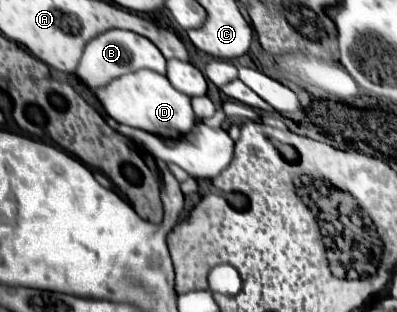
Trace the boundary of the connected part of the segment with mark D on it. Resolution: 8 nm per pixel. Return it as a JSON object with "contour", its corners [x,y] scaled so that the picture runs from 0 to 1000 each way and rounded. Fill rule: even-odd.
{"contour":[[[353,221],[282,253],[272,272],[242,285],[242,311],[287,388],[388,426],[408,446],[453,446],[494,401],[494,369],[484,356],[479,311],[448,298],[413,240],[388,234],[378,221]]]}

